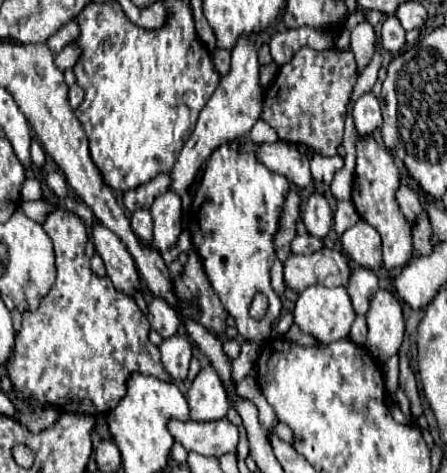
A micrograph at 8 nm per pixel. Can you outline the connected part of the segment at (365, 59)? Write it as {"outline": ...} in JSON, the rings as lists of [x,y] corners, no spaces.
{"outline":[[[367,20],[359,22],[353,28],[353,32],[351,32],[351,50],[355,52],[359,70],[363,70],[369,64],[369,60],[371,60],[371,56],[375,52],[375,40],[377,40],[375,28]]]}

